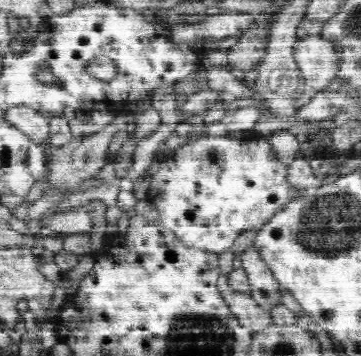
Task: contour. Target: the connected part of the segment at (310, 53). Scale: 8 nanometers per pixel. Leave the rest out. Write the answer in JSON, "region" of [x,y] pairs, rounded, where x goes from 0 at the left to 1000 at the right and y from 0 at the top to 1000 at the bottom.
{"region":[[[886,96],[825,107],[812,157],[825,180],[842,239],[861,258],[903,250],[931,225],[950,188],[950,132],[925,110]]]}

